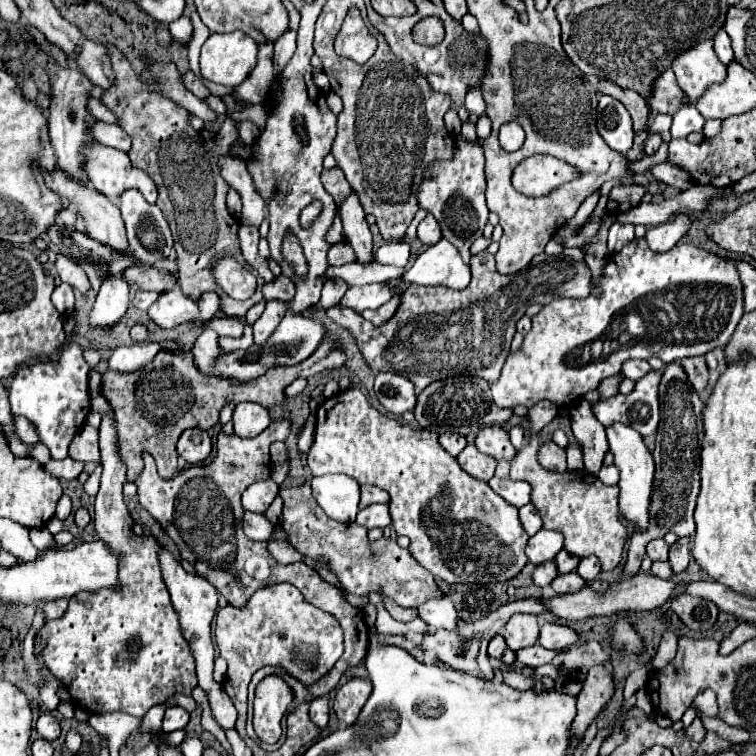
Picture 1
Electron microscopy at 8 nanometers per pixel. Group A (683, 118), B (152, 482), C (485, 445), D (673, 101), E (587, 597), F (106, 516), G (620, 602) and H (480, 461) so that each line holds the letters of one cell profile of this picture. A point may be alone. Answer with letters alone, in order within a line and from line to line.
A
B
C
D
E G
F
H

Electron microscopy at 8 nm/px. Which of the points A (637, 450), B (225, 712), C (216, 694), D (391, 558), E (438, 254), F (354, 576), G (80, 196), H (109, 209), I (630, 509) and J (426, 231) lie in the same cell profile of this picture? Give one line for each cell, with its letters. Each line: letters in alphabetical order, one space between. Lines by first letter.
A I
B C
D F
E
G H
J

